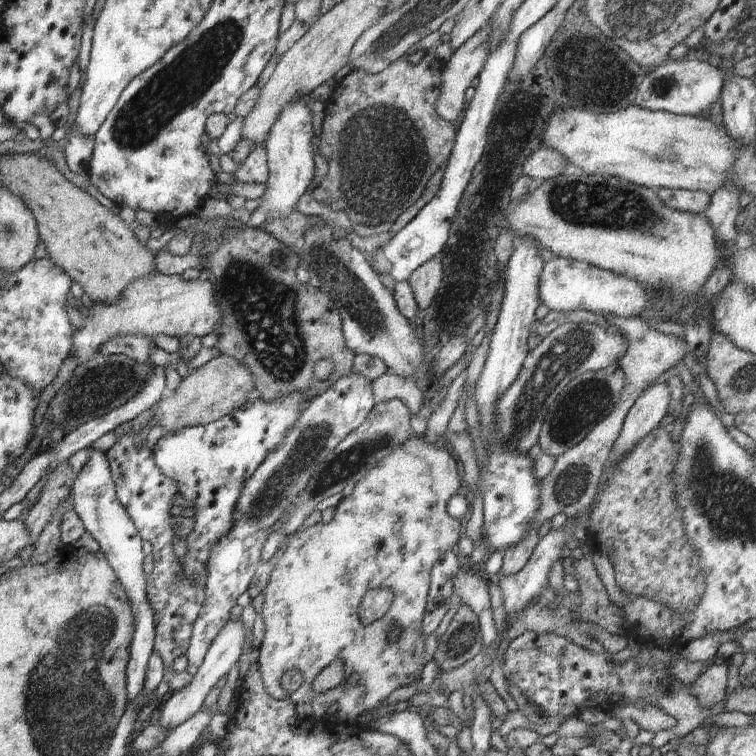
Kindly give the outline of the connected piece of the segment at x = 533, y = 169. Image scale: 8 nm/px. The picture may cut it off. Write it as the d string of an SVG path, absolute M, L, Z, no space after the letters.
M536 147L523 162L524 176L530 176L535 183L562 175L568 162L555 150Z

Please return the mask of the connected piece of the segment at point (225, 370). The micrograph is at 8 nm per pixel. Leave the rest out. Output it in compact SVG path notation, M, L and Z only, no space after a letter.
M220 355L190 371L175 392L164 393L151 425L162 426L164 433L194 425L207 425L240 408L254 395L255 382L250 369L231 356Z

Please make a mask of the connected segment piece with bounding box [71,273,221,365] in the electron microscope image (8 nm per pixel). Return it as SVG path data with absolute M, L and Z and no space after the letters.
M148 273L126 285L118 302L94 303L83 320L83 325L76 327L72 335L71 352L78 365L92 360L99 348L112 337L166 334L179 339L186 334L194 334L202 338L219 326L221 314L217 308L213 282L207 277L193 281L184 279L182 275Z

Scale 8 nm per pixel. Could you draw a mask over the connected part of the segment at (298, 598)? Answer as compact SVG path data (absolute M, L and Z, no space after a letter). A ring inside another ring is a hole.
M414 436L411 439L408 438L405 443L399 447L397 451L392 454L387 454L386 458L382 459L382 462L378 463L364 478L361 478L354 487L352 494L342 497L341 501L337 504L334 512L333 519L324 524L317 523L316 525L296 532L293 535L288 535L286 538L286 544L280 550L275 564L272 569L268 584L264 591L264 609L261 613L265 624L265 635L260 647L258 647L259 657L257 659L257 665L259 673L261 674L264 686L270 696L273 696L278 700L287 700L292 697L292 702L297 705L300 703L308 703L314 712L316 719L324 718L328 708L332 704L337 704L337 711L334 716L337 720L342 721L344 724L358 724L357 718L362 716L364 712L370 710L370 708L380 706L381 702L389 694L392 694L397 688L405 687L412 684L416 679L421 677L421 670L425 667L426 650L424 649L424 640L426 639L423 633L422 621L423 614L425 613L425 606L427 605L427 596L429 595L429 572L432 570L434 563L438 560L438 557L446 551L456 551L456 544L461 537L461 524L458 519L452 518L448 514L448 501L452 496L458 493L458 489L463 488L464 483L458 474L458 464L456 458L451 458L447 450L444 449L442 444L428 444L423 439L424 436ZM375 588L388 588L393 590L393 601L390 608L385 614L383 614L377 621L366 625L360 620L357 610L359 602L362 600L367 590ZM399 627L401 635L395 639L388 638L388 631ZM342 659L344 665L344 679L333 690L327 690L320 694L312 693L312 682L314 679L330 662L334 660ZM293 667L297 667L302 674L304 681L302 685L292 695L286 693L280 685L280 678L286 670L290 670ZM352 674L358 674L360 680L357 685L351 686L348 684L348 678Z

